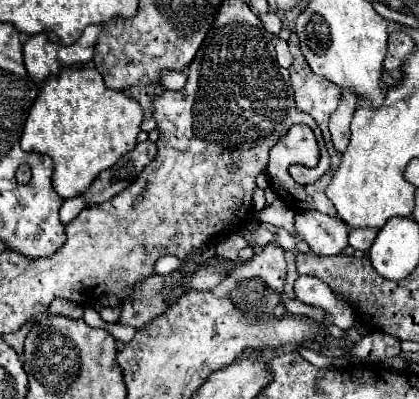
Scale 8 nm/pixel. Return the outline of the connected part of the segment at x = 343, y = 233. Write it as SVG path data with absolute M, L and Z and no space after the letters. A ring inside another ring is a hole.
M319 210L297 212L295 232L317 256L337 256L349 246L347 224L337 216L327 216Z

